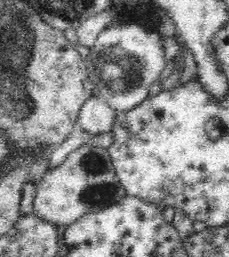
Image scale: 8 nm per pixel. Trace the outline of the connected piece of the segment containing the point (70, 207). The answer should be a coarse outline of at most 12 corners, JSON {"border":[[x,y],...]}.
{"border":[[82,145],[36,186],[63,229],[127,196],[109,151]]}

